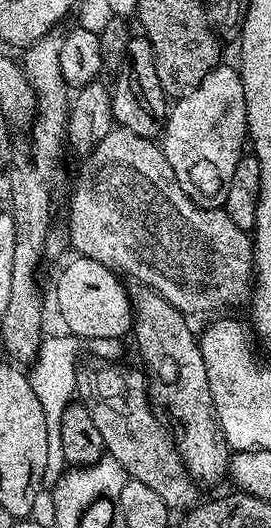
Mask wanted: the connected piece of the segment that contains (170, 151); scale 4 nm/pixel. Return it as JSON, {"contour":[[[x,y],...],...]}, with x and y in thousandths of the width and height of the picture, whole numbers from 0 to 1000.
{"contour":[[[793,123],[745,157],[624,203],[590,275],[664,356],[749,398],[830,392],[841,347],[915,269],[908,199],[889,138],[849,125]]]}

